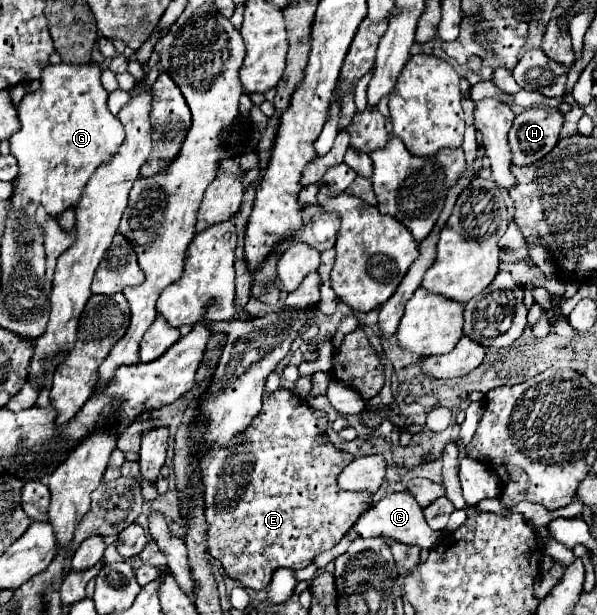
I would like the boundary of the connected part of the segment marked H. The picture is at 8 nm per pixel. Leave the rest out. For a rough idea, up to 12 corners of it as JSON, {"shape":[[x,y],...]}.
{"shape":[[536,106],[508,132],[512,164],[530,166],[558,142],[564,116]]}

